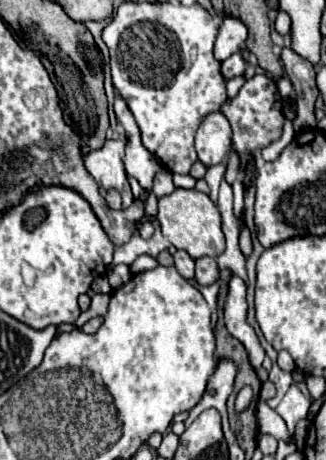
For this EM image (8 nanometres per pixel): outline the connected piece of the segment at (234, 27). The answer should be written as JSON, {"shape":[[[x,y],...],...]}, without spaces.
{"shape":[[[224,16],[218,38],[216,38],[216,46],[214,46],[216,60],[222,62],[228,56],[232,56],[234,52],[242,52],[244,56],[248,56],[248,52],[242,48],[242,44],[246,42],[246,36],[248,36],[248,30],[240,20]]]}

